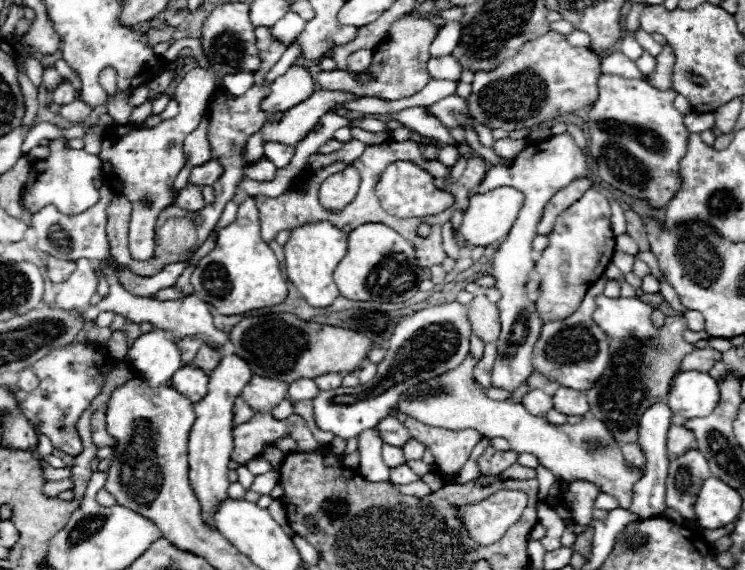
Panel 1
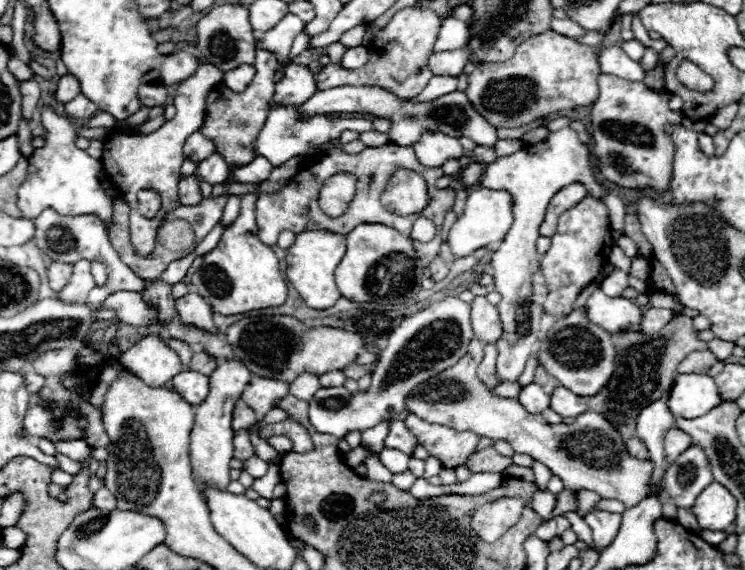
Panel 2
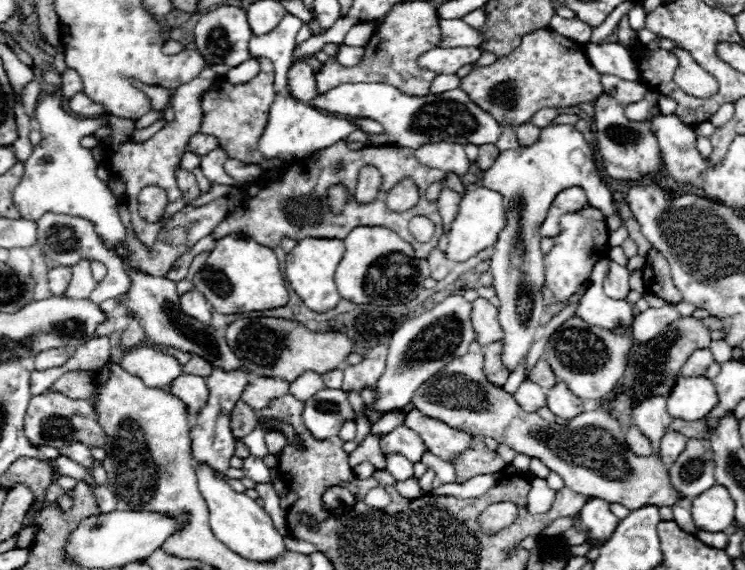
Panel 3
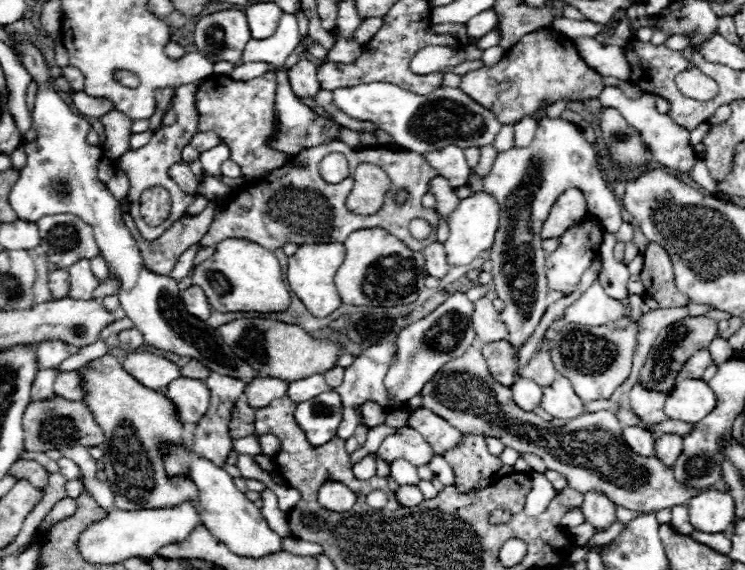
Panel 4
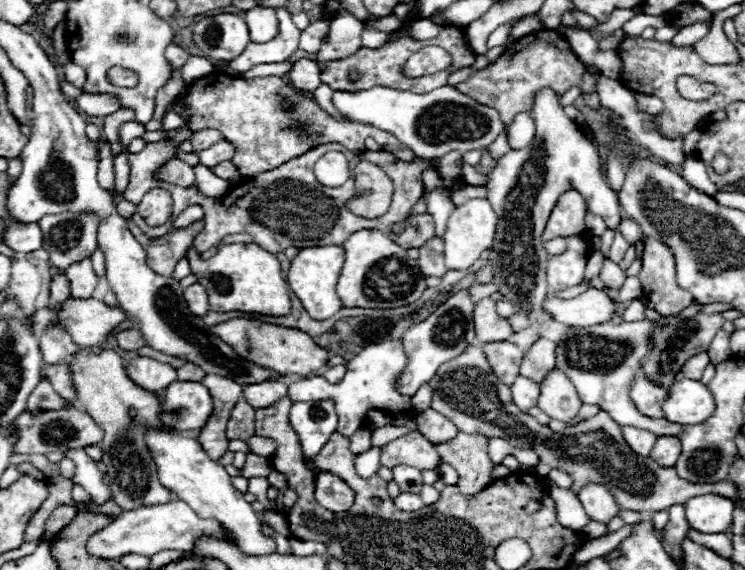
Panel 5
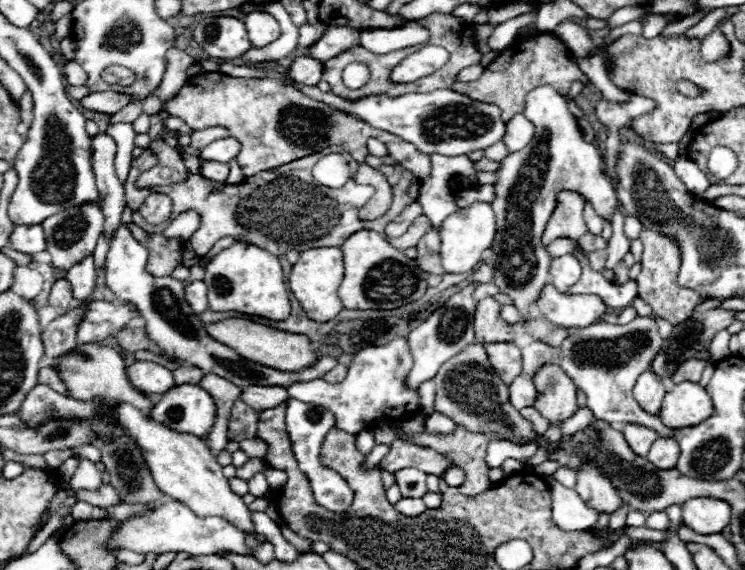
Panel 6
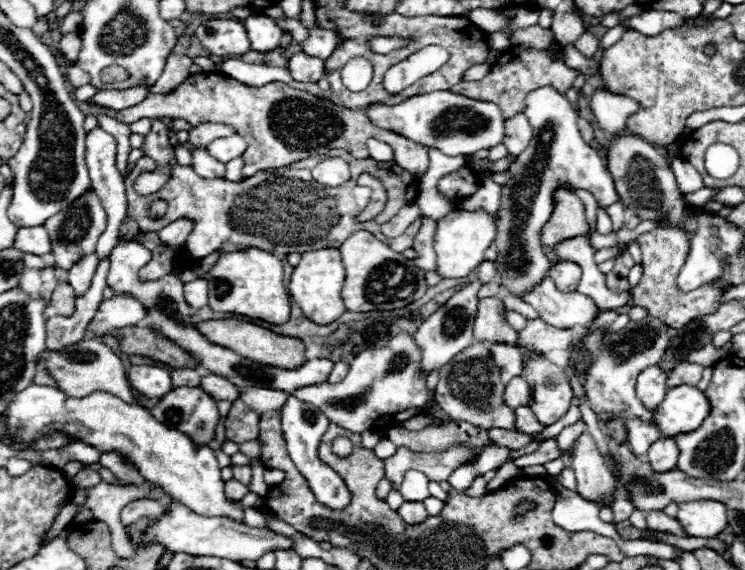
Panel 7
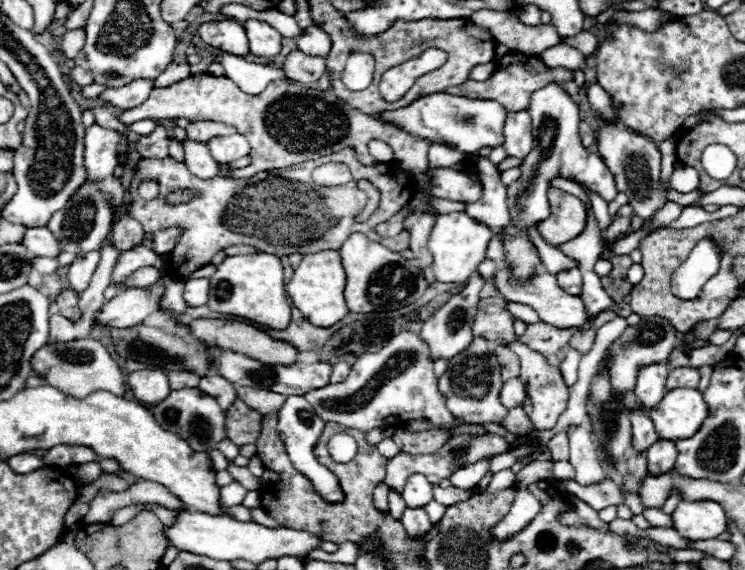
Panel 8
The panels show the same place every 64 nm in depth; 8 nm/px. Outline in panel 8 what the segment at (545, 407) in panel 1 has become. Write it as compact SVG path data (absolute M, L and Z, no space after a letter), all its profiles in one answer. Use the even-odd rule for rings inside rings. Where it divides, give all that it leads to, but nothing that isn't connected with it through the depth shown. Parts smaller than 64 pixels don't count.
M520 378L506 380L504 386L502 386L502 390L500 390L500 402L502 402L506 408L522 406L524 396L526 396L526 388L524 388L524 384L520 382Z

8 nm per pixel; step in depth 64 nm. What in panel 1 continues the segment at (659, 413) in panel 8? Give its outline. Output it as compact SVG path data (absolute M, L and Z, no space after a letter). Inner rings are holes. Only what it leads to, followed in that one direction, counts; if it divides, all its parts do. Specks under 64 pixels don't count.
M680 372L674 376L666 404L674 418L690 420L712 414L720 402L716 380L704 372Z

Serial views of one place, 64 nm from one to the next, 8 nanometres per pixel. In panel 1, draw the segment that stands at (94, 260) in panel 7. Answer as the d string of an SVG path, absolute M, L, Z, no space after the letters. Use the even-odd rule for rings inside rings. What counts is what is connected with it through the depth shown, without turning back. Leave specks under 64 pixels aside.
M80 258L76 262L76 272L72 272L72 276L60 284L60 292L54 304L64 310L84 312L90 308L90 298L96 292L96 286L98 286L98 278L92 268L92 262Z

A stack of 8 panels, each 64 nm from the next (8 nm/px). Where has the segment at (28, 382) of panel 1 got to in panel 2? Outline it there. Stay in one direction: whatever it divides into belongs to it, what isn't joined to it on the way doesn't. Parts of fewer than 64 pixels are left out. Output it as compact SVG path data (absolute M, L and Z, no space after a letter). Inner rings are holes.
M26 372L24 384L26 384L26 390L28 390L30 394L36 394L36 392L44 386L44 376L40 376L40 374L36 374L36 372Z

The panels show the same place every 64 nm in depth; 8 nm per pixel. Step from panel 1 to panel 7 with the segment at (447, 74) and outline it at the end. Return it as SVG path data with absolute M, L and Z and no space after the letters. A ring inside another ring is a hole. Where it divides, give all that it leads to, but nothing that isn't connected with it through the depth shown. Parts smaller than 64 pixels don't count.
M426 46L406 60L398 62L384 74L384 90L388 94L398 94L400 90L412 86L422 76L428 76L448 62L448 52L440 46Z

